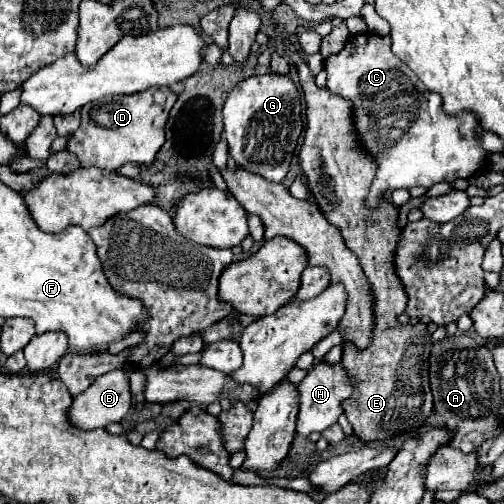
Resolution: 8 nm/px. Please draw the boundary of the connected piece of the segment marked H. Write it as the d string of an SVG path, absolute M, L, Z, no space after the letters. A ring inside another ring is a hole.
M318 362L314 364L312 370L308 370L306 378L298 384L298 420L296 420L296 432L300 436L308 436L312 432L322 432L338 418L342 416L342 402L352 396L352 384L348 378L348 372L344 370L342 364L328 364L328 362Z

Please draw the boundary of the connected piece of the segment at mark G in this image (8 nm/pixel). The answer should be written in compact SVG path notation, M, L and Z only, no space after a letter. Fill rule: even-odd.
M260 74L260 76L250 76L246 80L242 80L230 94L228 100L224 104L224 136L228 140L228 152L230 156L236 160L236 164L240 164L244 170L254 172L266 180L272 182L282 182L290 160L294 156L296 150L296 142L298 136L302 132L302 102L300 102L300 94L298 88L294 86L294 82L284 76L284 74Z

